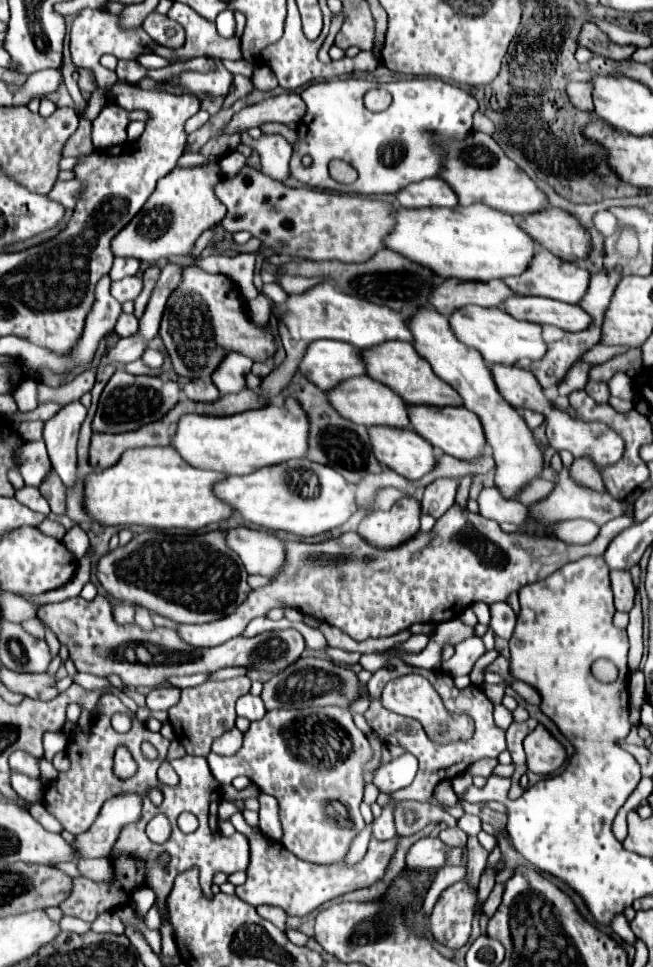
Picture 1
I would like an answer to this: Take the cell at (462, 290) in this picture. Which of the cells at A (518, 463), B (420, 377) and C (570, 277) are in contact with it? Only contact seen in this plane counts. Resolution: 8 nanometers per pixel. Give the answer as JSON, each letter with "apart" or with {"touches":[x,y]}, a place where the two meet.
{"A":{"touches":[438,311]},"B":"apart","C":{"touches":[507,286]}}

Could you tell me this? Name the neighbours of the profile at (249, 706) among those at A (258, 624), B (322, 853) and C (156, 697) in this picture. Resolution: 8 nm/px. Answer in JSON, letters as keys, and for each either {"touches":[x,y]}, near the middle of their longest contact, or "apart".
{"A":"apart","B":{"touches":[259,719]},"C":"apart"}

